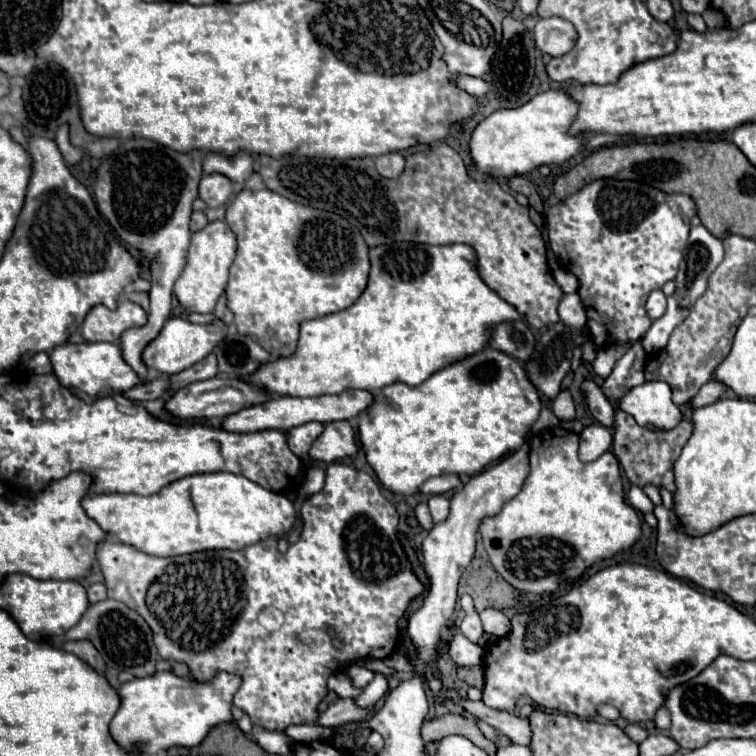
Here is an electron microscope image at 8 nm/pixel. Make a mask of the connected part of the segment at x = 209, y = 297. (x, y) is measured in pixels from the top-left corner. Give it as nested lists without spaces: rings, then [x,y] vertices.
[[[214,220],[208,222],[206,228],[192,234],[186,266],[180,278],[174,284],[176,298],[188,312],[212,312],[218,296],[224,292],[228,282],[228,270],[236,256],[236,234],[228,228],[226,222]]]

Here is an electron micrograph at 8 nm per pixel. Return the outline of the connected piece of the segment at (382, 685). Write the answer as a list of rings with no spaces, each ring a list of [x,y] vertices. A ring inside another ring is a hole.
[[[376,674],[376,678],[358,696],[358,706],[374,706],[388,690],[390,690],[388,678],[384,674]]]

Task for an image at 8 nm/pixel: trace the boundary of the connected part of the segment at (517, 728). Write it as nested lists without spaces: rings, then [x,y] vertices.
[[[454,694],[454,702],[458,706],[462,706],[468,714],[476,716],[478,720],[484,720],[490,726],[498,728],[512,742],[530,744],[532,728],[530,728],[530,720],[528,718],[520,718],[520,716],[516,716],[512,712],[504,712],[504,710],[494,710],[494,708],[486,706],[484,702],[472,702],[468,698],[462,698],[460,694]]]

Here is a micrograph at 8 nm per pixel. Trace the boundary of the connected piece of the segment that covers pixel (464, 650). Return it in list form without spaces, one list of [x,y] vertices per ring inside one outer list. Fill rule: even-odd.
[[[456,634],[450,642],[450,658],[454,660],[456,666],[464,666],[464,668],[474,668],[474,666],[482,666],[484,664],[484,650],[470,642],[464,634]]]

